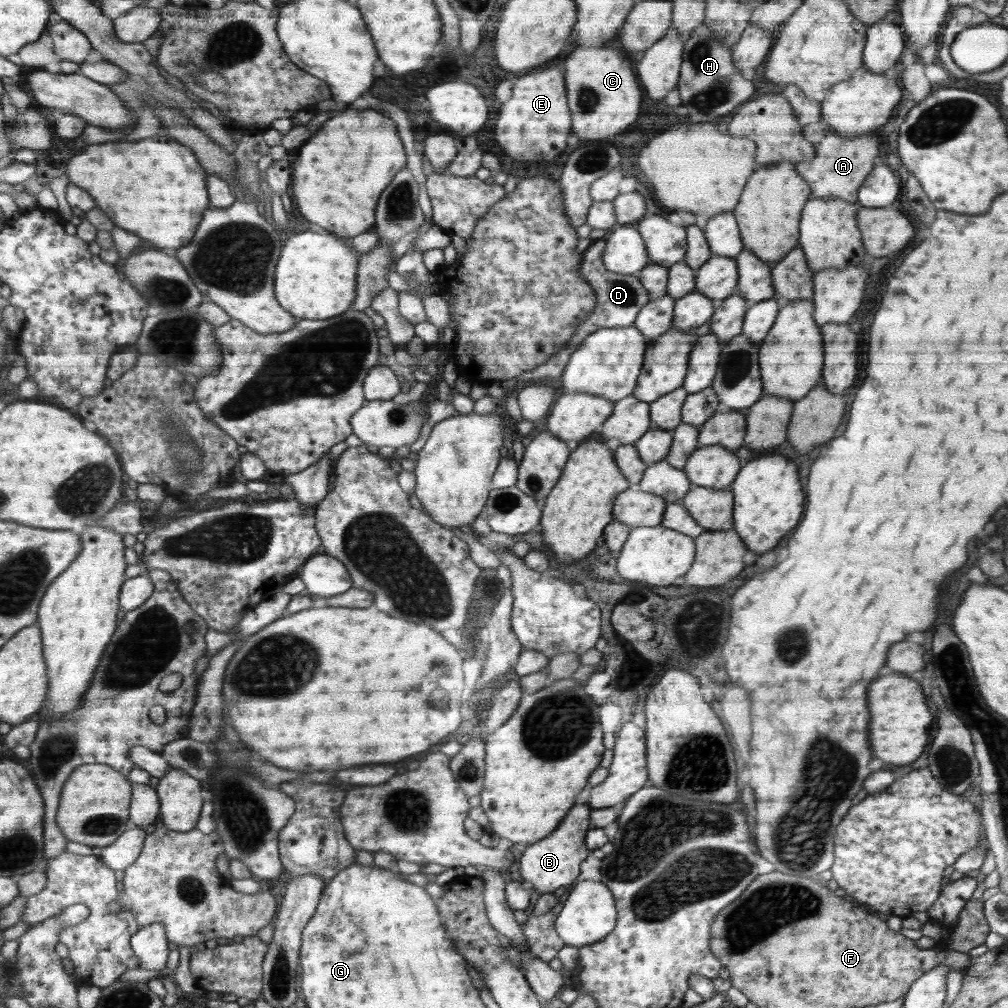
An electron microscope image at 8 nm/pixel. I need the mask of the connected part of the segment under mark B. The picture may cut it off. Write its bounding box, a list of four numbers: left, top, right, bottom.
[518,803,593,894]

